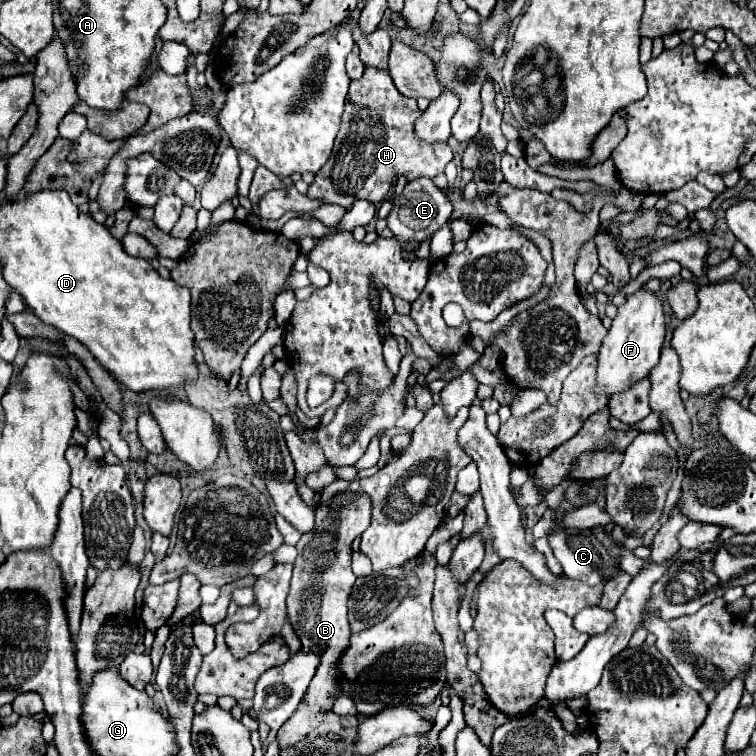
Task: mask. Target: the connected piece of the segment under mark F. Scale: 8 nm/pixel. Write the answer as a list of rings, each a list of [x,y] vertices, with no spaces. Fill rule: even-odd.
[[[637,290],[627,296],[627,302],[613,318],[613,326],[601,342],[597,354],[597,384],[595,394],[605,394],[611,400],[613,394],[629,390],[635,382],[649,376],[659,362],[659,352],[665,340],[665,316],[659,298],[653,292]]]

